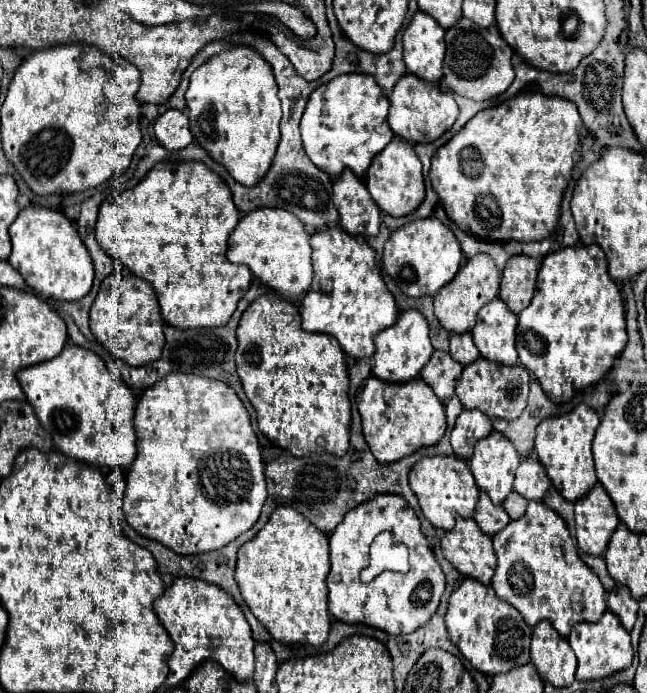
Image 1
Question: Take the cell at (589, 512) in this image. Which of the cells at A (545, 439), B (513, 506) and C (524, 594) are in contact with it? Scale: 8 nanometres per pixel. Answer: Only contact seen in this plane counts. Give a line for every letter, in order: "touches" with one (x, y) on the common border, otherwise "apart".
A: touches (586, 493)
B: apart
C: touches (577, 547)

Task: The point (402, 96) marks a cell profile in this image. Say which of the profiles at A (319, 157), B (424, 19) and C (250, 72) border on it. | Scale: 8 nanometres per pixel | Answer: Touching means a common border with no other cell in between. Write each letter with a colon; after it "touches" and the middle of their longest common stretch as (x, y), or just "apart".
A: touches (387, 116)
B: touches (423, 79)
C: apart

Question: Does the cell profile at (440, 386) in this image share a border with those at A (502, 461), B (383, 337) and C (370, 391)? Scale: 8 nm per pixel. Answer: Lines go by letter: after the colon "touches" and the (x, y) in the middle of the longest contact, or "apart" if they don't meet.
A: apart
B: touches (425, 363)
C: touches (432, 389)

